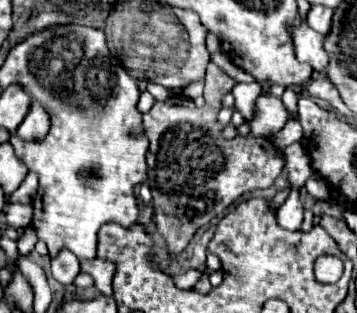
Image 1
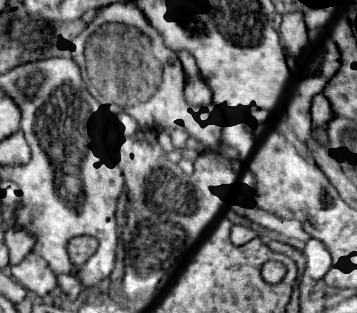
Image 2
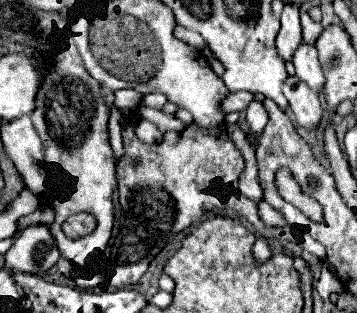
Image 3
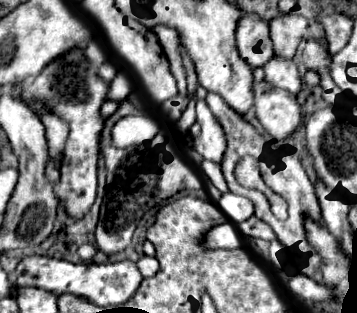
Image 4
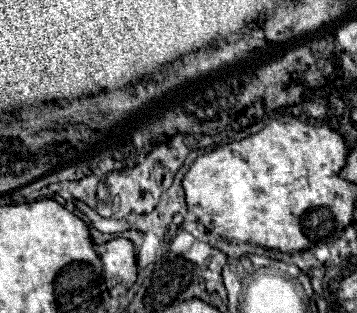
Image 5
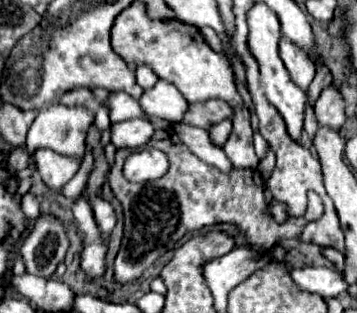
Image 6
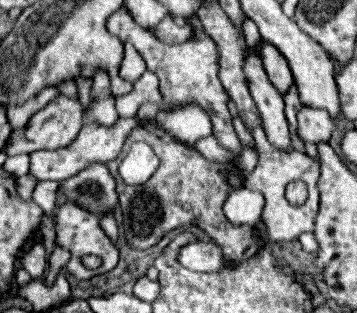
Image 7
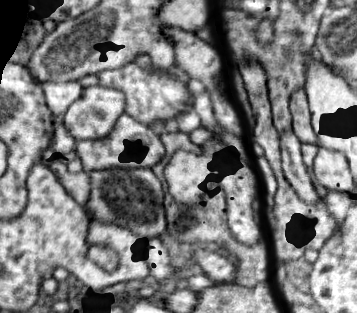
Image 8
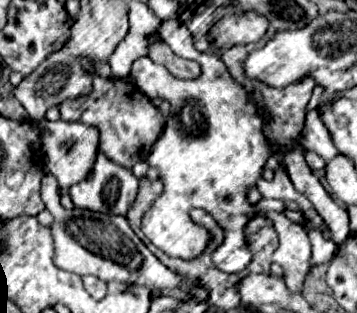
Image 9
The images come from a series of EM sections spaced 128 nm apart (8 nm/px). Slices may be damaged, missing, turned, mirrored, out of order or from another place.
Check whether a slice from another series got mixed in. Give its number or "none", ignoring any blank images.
5

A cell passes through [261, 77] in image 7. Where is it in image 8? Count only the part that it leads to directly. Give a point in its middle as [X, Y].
[296, 173]

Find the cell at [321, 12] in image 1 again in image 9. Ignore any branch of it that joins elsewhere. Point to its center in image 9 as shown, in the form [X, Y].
[341, 175]

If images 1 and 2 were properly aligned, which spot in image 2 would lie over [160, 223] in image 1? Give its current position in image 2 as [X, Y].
[135, 251]

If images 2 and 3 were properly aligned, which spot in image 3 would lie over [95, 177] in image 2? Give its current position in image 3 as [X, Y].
[95, 149]

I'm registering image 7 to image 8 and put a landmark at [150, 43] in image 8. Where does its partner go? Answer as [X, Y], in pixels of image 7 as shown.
[100, 41]

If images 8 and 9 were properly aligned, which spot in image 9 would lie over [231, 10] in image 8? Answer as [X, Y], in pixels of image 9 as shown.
[227, 16]

